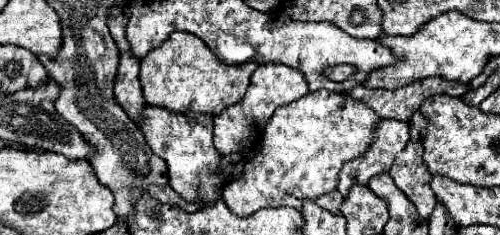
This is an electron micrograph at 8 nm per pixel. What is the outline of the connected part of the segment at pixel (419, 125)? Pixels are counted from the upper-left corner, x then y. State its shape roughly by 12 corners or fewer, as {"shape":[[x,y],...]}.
{"shape":[[417,111],[411,117],[411,137],[423,139],[427,119]]}

